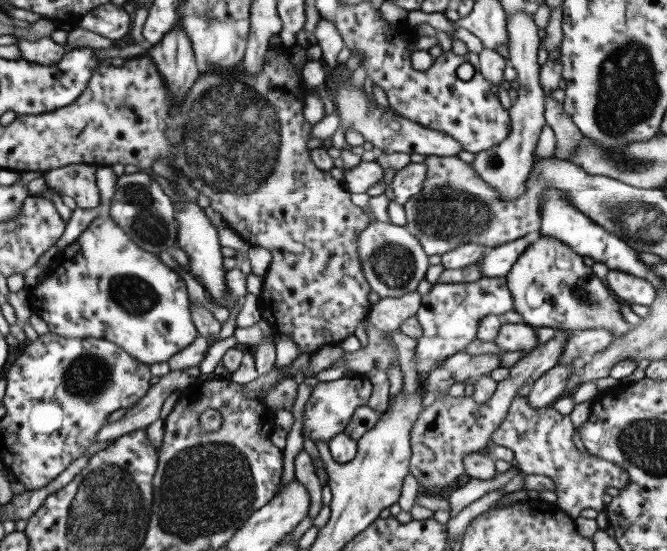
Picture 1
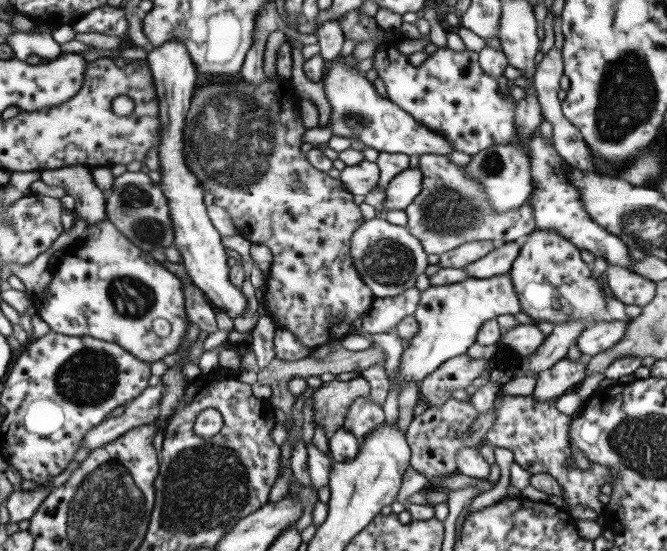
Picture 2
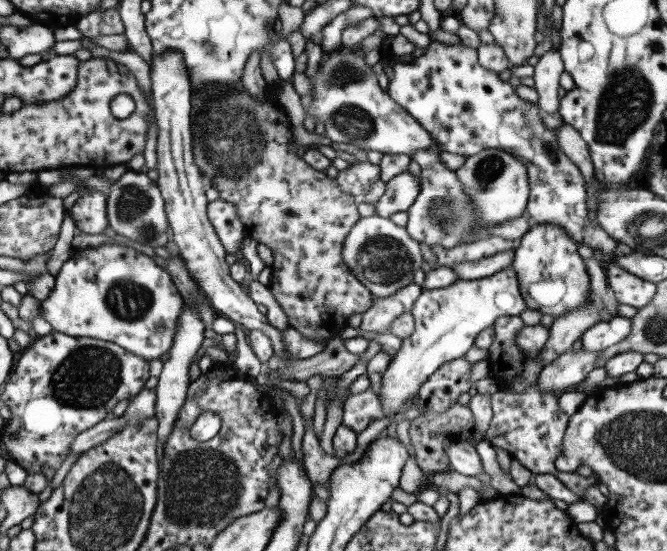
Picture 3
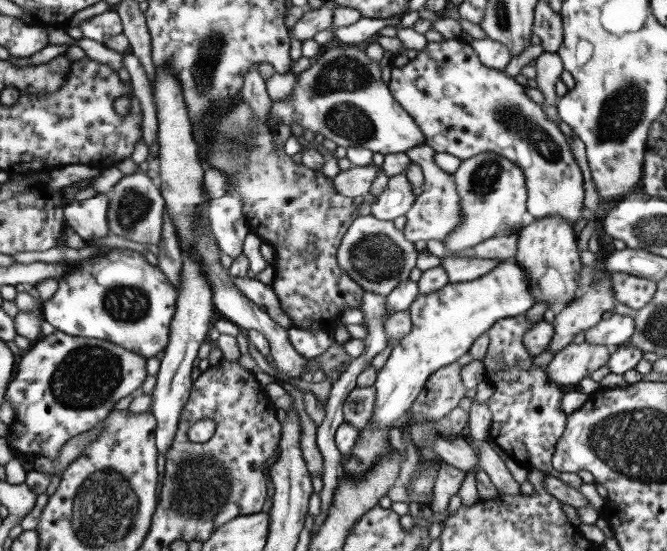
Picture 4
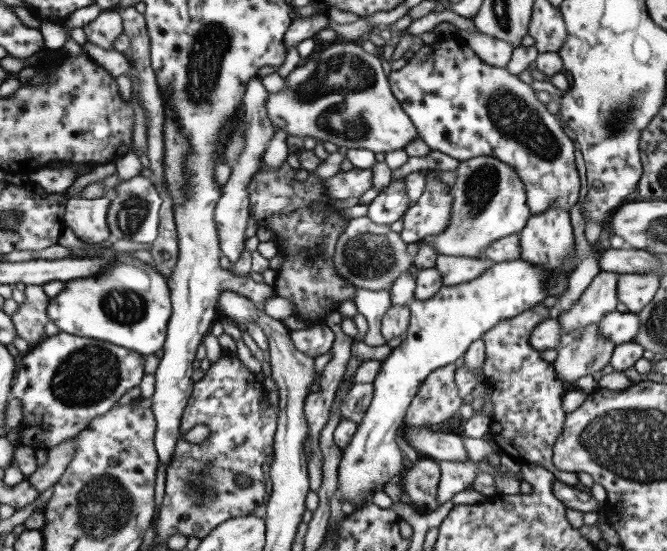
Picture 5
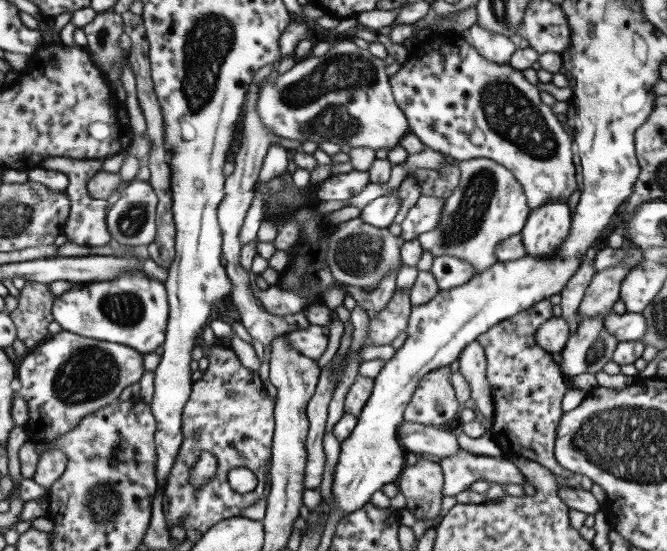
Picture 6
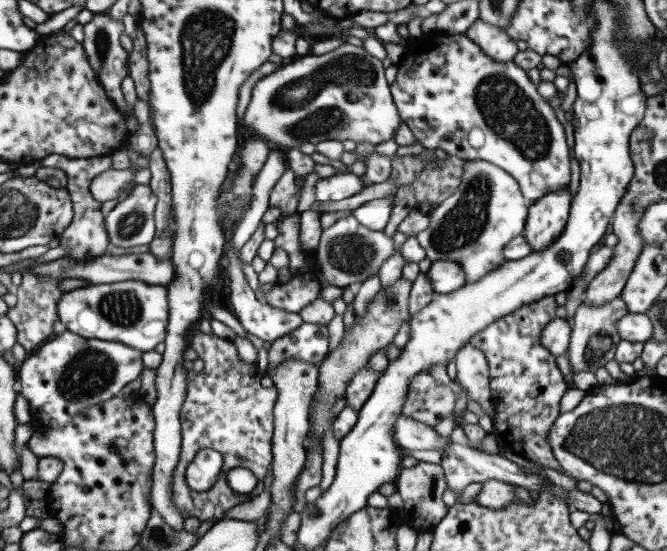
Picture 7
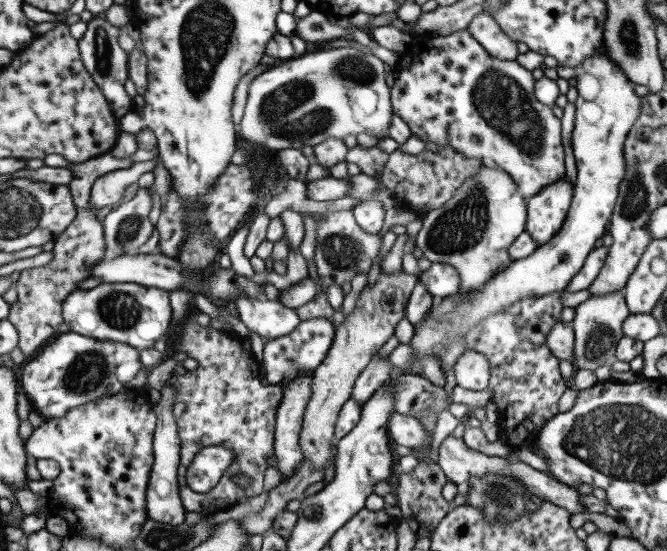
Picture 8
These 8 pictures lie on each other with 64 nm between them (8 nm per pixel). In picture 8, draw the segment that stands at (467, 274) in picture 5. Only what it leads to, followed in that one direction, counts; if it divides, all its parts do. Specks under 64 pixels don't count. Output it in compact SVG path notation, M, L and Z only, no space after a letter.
M435 262L418 275L422 286L435 298L450 297L459 292L460 275L451 264Z

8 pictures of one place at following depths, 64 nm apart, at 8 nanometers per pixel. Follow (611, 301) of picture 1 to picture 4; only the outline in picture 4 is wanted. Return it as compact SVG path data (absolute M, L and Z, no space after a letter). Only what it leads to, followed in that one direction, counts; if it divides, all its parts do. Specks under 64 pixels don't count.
M561 216L536 218L534 223L520 229L513 260L526 272L535 302L568 305L580 295L578 277L583 266L578 252L577 235Z

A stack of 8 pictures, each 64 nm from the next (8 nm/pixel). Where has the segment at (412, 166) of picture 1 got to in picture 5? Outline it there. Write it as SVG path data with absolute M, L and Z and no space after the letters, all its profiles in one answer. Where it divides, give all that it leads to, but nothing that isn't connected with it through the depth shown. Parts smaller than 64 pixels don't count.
M393 179L368 205L367 217L378 224L391 225L403 218L408 210L410 198L406 193L404 179Z

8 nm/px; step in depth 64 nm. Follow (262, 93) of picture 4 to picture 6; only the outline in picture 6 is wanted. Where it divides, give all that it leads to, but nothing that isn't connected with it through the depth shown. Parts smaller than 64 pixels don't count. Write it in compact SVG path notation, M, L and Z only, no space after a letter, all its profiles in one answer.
M251 84L247 90L246 109L242 134L238 137L237 149L234 153L234 157L231 161L234 164L234 171L232 174L226 177L225 180L225 195L220 201L217 208L217 221L222 231L222 254L226 258L226 272L228 273L228 279L232 282L231 298L232 303L239 311L240 322L244 325L244 328L248 330L252 338L256 338L262 342L263 346L271 344L271 340L277 338L280 335L287 335L296 329L304 329L309 325L308 319L303 311L297 312L295 315L276 316L270 314L265 308L260 305L258 298L249 285L249 272L240 264L241 250L243 244L240 242L240 229L244 224L244 219L251 202L254 197L255 184L259 180L259 172L261 171L264 157L268 153L270 146L273 143L280 144L287 151L294 152L301 148L301 143L296 140L288 140L276 138L270 134L270 130L266 129L262 124L260 115L257 109L257 100L259 97L260 85Z

